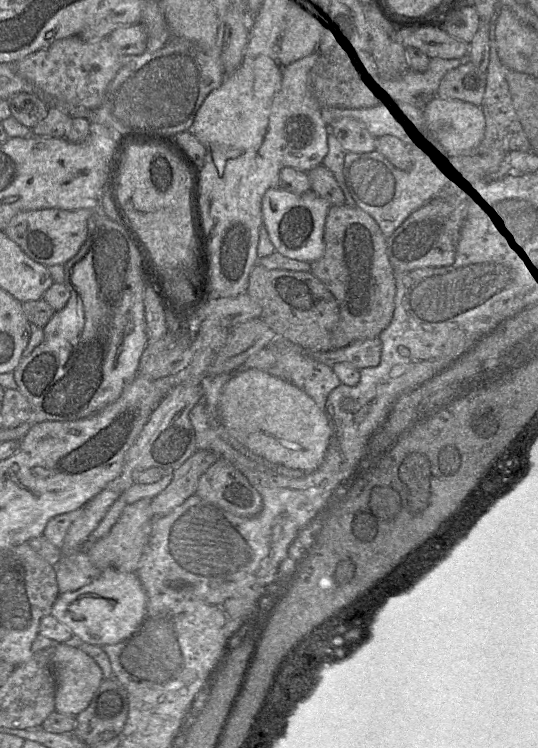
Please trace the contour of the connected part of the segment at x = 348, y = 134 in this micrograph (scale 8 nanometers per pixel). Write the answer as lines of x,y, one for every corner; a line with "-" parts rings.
341,118
329,127
345,153
367,153
375,150
375,138
361,122
352,118

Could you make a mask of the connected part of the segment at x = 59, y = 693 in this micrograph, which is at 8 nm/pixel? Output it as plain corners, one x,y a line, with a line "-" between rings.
66,643
54,647
52,666
56,678
55,711
76,718
88,707
103,681
102,670
90,655

